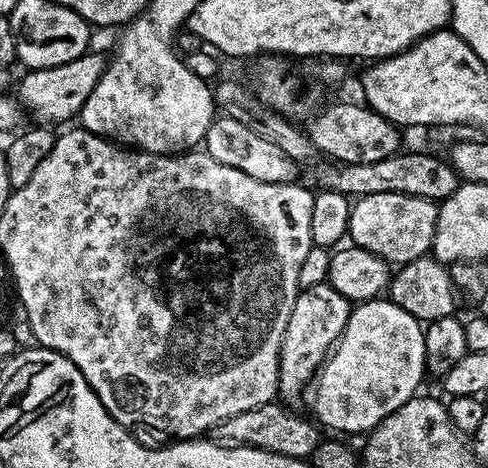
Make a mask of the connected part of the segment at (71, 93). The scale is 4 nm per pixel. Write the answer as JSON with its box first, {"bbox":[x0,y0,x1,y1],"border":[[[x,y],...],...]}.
{"bbox":[17,50,108,126],"border":[[[88,50],[81,58],[73,62],[65,62],[65,66],[53,66],[52,68],[33,68],[24,71],[23,77],[18,77],[17,99],[28,113],[36,116],[36,121],[47,126],[63,124],[66,120],[74,121],[79,112],[85,106],[89,94],[93,94],[93,86],[101,78],[101,74],[107,69],[108,61],[96,50]]]}

